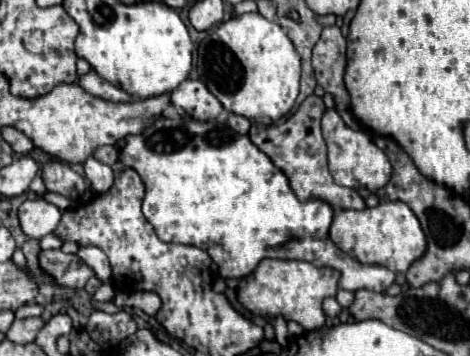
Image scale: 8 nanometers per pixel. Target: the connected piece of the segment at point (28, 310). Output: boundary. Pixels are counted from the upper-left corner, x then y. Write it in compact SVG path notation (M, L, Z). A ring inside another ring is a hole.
M22 305L20 309L16 309L16 319L28 319L28 317L40 317L44 311L44 307L40 305Z

